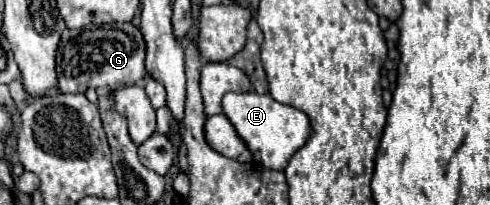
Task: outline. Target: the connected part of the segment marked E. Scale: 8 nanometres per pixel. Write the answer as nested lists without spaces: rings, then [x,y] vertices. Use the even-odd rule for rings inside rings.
[[[254,91],[248,93],[226,93],[222,99],[224,115],[230,119],[242,141],[248,145],[256,163],[262,159],[262,167],[284,171],[290,157],[310,139],[312,125],[306,113],[292,105],[284,105],[272,99],[272,95],[260,95]]]

